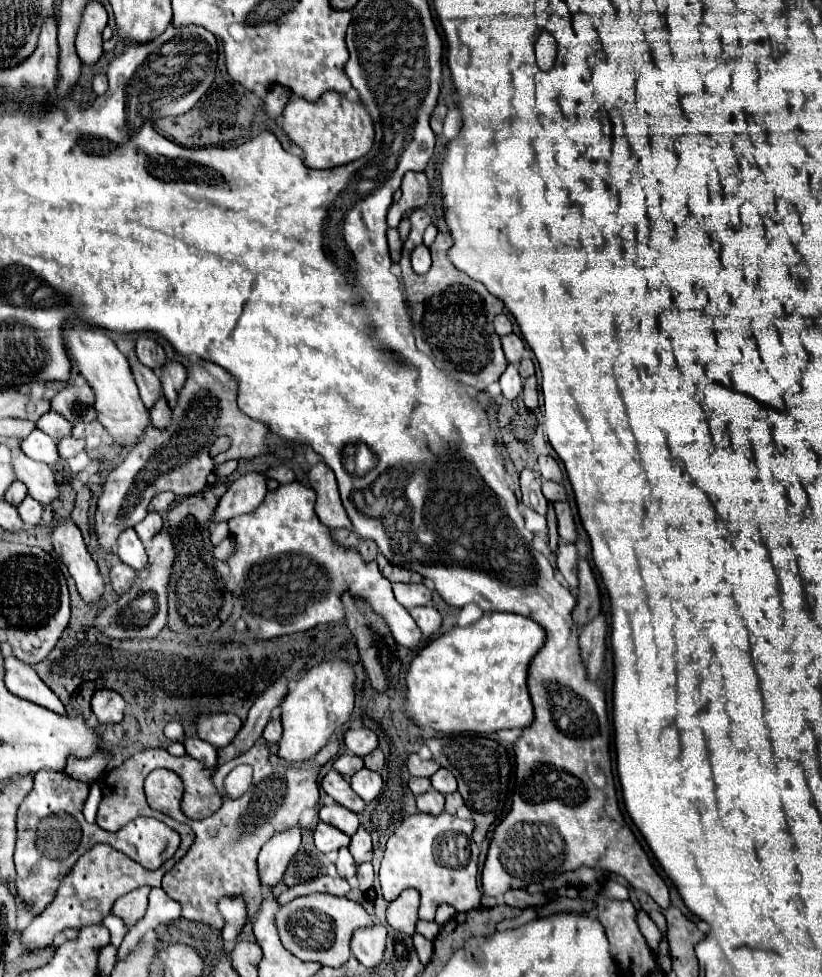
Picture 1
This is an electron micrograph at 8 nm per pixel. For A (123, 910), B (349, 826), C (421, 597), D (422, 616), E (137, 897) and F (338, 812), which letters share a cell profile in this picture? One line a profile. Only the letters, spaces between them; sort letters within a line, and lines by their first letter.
A E
B F
C
D

